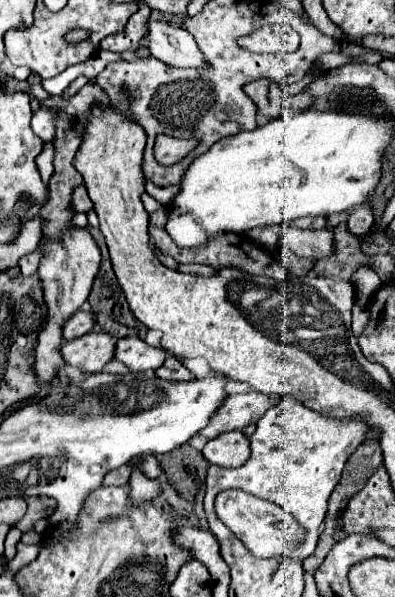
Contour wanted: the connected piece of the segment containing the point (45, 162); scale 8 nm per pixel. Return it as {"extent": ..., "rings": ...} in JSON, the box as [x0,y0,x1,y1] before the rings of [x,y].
{"extent":[38,143,54,184],"rings":[[[45,143],[42,154],[38,156],[38,168],[42,170],[40,174],[42,174],[42,178],[44,178],[44,182],[46,182],[46,184],[48,184],[48,176],[50,176],[50,172],[52,172],[53,159],[54,147],[51,143]]]}

